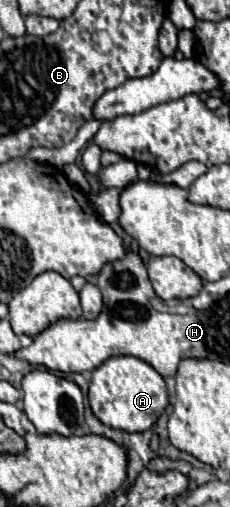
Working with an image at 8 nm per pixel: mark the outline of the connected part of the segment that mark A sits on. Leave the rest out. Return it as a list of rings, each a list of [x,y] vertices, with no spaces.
[[[114,356],[92,372],[88,402],[102,424],[124,432],[144,432],[152,428],[168,406],[168,390],[162,376],[144,360],[134,356]]]

